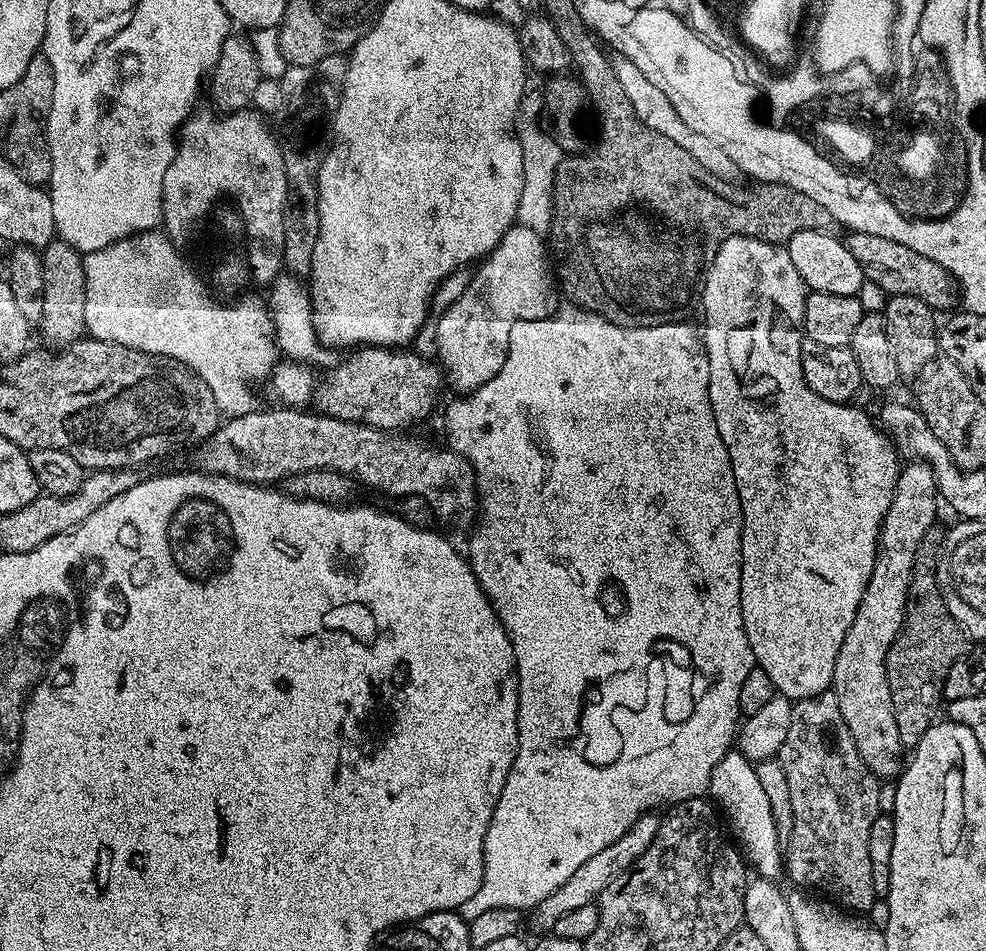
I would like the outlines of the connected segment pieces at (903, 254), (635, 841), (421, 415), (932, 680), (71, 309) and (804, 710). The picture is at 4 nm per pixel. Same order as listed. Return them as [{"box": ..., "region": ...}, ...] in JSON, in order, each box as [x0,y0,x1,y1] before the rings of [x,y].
[{"box":[846,230,958,310],"region":[[[856,230],[851,233],[852,237],[847,237],[846,243],[850,254],[854,254],[858,266],[862,266],[862,274],[865,281],[869,285],[877,284],[888,296],[913,296],[914,298],[922,298],[922,302],[926,302],[933,310],[940,308],[951,309],[952,303],[957,303],[958,288],[954,283],[954,277],[944,269],[938,266],[938,262],[934,262],[930,258],[926,258],[922,254],[918,254],[918,250],[910,250],[910,246],[902,246],[902,242],[890,242],[890,238],[878,238],[878,234],[870,234],[863,230]]]},{"box":[527,813,661,934],"region":[[[644,813],[626,834],[618,838],[618,841],[606,846],[606,849],[602,850],[601,853],[594,854],[589,861],[582,862],[582,865],[578,866],[578,870],[558,890],[554,890],[553,894],[544,898],[538,906],[527,913],[527,927],[529,924],[538,934],[549,933],[554,923],[558,922],[563,915],[578,910],[581,906],[595,903],[599,899],[602,890],[610,882],[614,882],[618,875],[629,869],[649,849],[650,843],[657,836],[660,829],[660,821],[661,817],[657,813]]]},{"box":[315,346,442,432],"region":[[[364,346],[350,360],[344,360],[328,377],[319,381],[315,411],[346,422],[358,422],[384,432],[404,430],[407,424],[424,420],[436,408],[440,396],[442,369],[439,363],[423,360],[412,350]]]},{"box":[886,526,966,750],"region":[[[934,526],[926,530],[922,543],[918,546],[912,581],[908,587],[908,610],[904,627],[900,629],[886,654],[886,678],[890,682],[890,702],[894,702],[894,722],[898,722],[898,738],[908,750],[915,749],[916,744],[922,742],[922,734],[926,734],[928,727],[937,719],[936,711],[939,708],[941,711],[942,708],[940,695],[945,695],[950,670],[966,652],[966,647],[964,648],[966,633],[948,612],[936,581],[936,559],[940,557],[940,547],[944,544],[945,535],[943,527],[940,529],[940,526]]]},{"box":[38,238,86,350],"region":[[[53,238],[40,252],[42,262],[42,318],[38,332],[44,335],[45,345],[63,350],[81,339],[86,329],[86,270],[84,256],[64,240]]]},{"box":[778,690,882,914],"region":[[[831,690],[811,696],[805,700],[795,701],[790,718],[790,730],[786,730],[786,742],[782,742],[780,755],[778,757],[782,770],[786,770],[786,782],[790,785],[790,806],[794,806],[794,826],[792,833],[786,838],[786,876],[792,879],[797,889],[809,890],[813,888],[813,893],[827,898],[831,903],[847,910],[852,914],[867,914],[872,909],[873,902],[878,899],[876,884],[878,877],[872,872],[872,863],[870,862],[870,826],[882,815],[880,808],[880,784],[881,781],[862,762],[858,754],[858,746],[854,746],[854,738],[850,738],[850,730],[846,730],[846,722],[842,722],[842,714],[838,710],[838,698]]]}]

